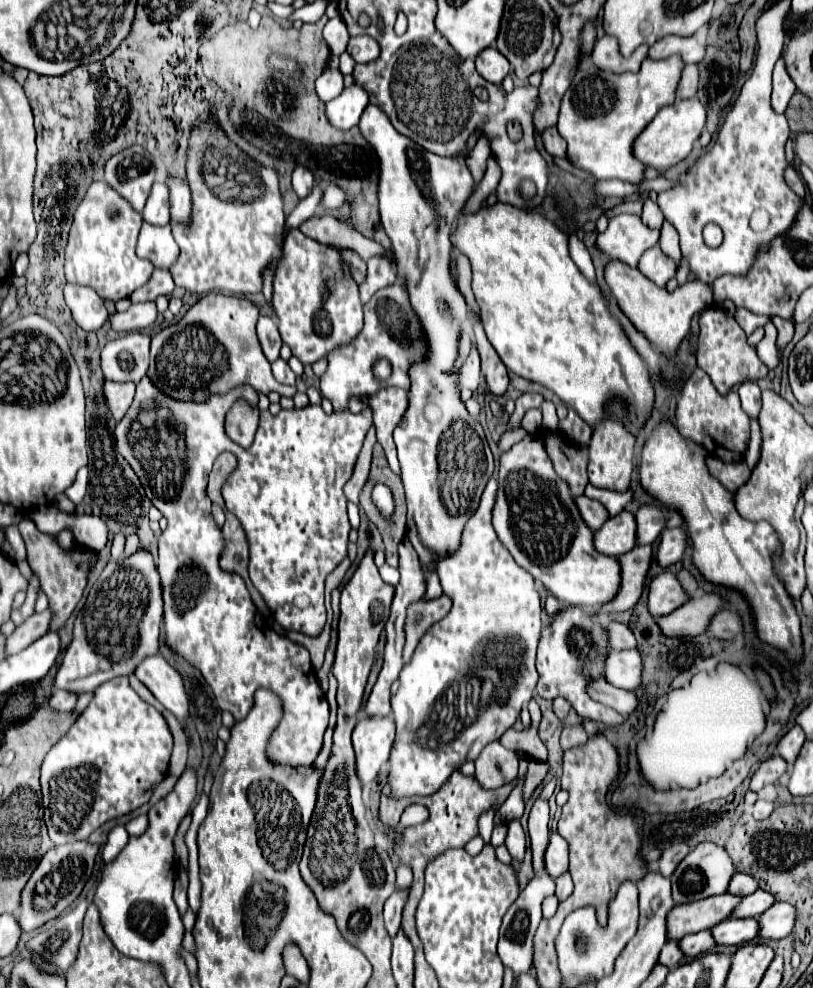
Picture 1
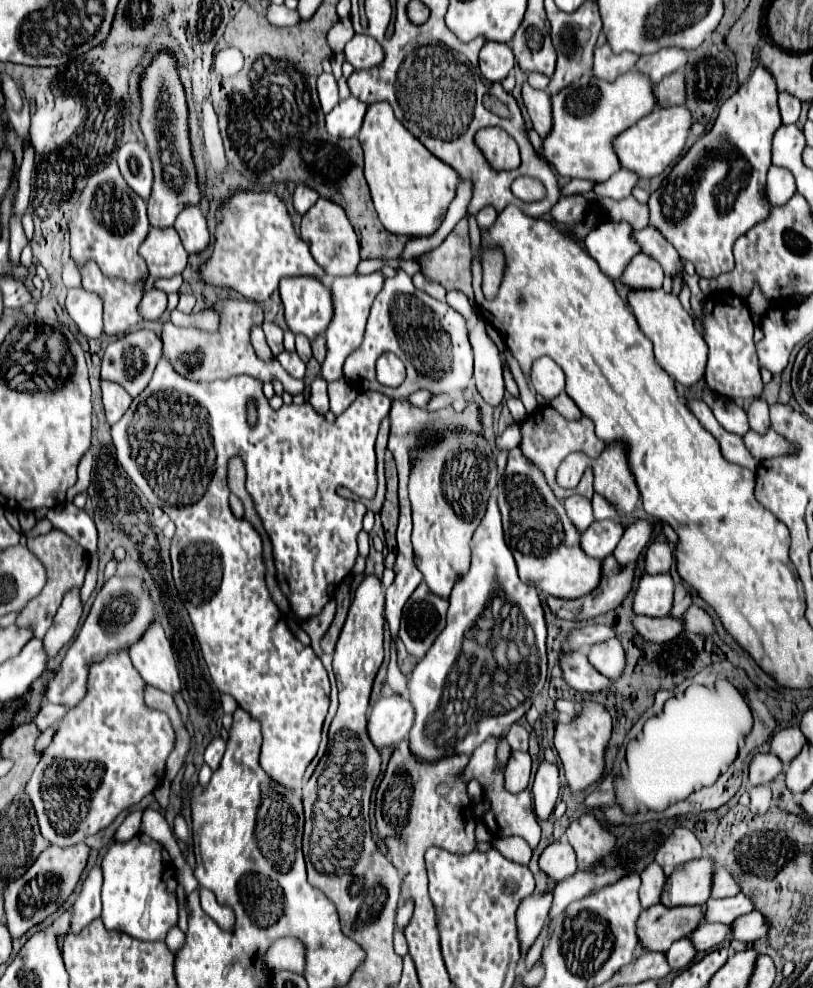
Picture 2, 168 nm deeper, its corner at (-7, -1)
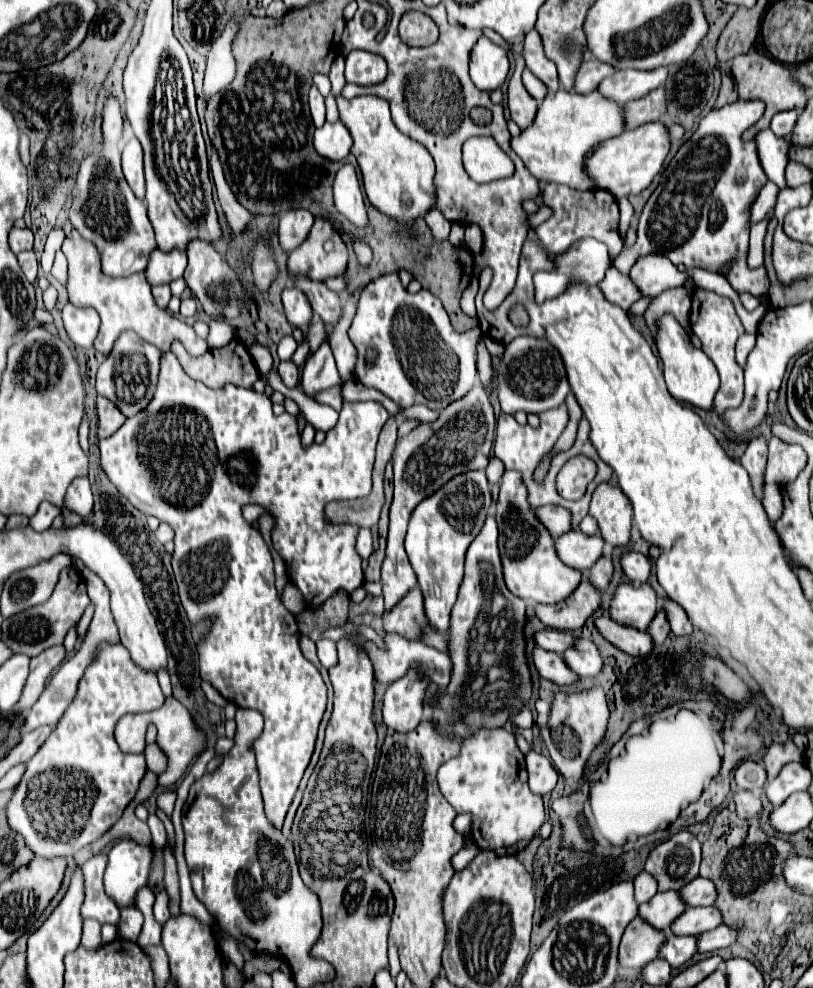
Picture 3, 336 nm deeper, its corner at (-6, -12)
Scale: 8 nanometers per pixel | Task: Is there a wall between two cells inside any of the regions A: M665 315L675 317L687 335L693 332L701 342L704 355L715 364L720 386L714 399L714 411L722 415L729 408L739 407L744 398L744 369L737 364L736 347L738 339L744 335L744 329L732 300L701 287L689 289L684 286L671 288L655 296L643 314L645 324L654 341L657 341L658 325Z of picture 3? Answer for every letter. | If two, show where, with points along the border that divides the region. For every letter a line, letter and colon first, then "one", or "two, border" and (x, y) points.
A: two, border (693, 289), (690, 295), (689, 309), (689, 327), (692, 331)

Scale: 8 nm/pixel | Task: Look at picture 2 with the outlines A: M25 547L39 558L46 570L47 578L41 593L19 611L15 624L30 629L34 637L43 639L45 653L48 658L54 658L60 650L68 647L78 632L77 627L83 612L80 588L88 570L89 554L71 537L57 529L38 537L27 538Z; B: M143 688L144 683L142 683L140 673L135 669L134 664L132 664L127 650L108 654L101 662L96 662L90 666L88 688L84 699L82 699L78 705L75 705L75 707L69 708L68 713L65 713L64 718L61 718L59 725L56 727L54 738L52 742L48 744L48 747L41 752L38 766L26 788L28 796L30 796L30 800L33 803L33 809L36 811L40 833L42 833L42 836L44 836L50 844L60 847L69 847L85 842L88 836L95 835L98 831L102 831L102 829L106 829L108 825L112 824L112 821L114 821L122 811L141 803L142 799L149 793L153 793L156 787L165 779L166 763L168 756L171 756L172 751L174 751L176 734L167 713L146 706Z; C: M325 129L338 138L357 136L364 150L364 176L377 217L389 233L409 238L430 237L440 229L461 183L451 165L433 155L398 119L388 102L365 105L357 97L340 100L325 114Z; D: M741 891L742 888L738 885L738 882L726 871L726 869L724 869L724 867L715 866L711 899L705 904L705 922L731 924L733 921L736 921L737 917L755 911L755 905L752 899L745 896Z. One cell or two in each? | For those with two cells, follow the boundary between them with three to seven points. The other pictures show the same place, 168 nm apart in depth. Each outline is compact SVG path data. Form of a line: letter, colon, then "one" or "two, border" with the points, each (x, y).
A: two, border (80, 587), (73, 586), (62, 597), (43, 638)
B: one
C: two, border (368, 106), (362, 121), (357, 136)
D: two, border (740, 892), (734, 896), (711, 898)

